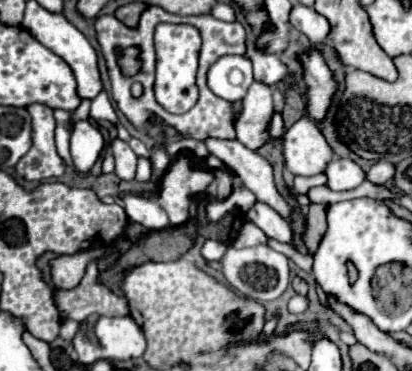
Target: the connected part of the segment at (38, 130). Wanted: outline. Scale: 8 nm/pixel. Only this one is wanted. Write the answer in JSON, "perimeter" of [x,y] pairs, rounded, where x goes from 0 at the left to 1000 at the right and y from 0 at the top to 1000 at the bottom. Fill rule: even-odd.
{"perimeter":[[[109,280],[66,286],[80,334],[80,394],[75,404],[41,437],[41,464],[61,485],[109,485],[143,480],[158,464],[153,431],[133,410],[133,318],[129,296]]]}

